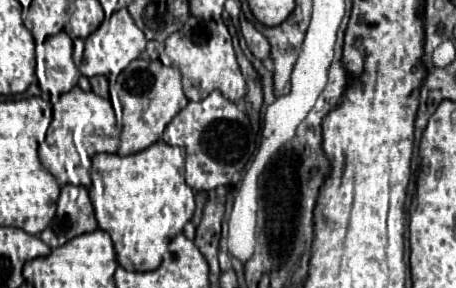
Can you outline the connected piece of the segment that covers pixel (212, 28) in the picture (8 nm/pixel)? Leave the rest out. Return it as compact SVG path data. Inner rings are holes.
M191 16L179 32L171 34L165 40L165 48L159 55L159 59L165 66L177 66L181 70L183 92L185 92L185 96L189 100L203 100L213 90L221 90L221 94L225 98L229 98L231 102L239 102L245 96L245 92L247 92L245 78L241 74L241 70L239 70L237 60L235 60L235 50L233 50L233 44L231 44L231 34L229 34L229 30L227 30L225 24L217 24L215 20L201 20L201 18Z

